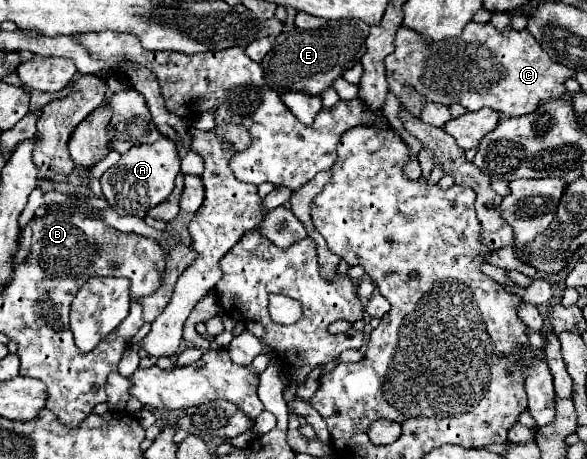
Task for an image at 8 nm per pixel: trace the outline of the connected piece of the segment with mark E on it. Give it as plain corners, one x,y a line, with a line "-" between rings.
331,20
319,30
289,28
281,32
269,54
261,60
265,70
265,80
269,88
277,94
285,92
305,92
311,96
321,96
325,90
333,88
333,82
343,76
345,70
353,68
365,54
365,38
369,36
369,24
363,20

